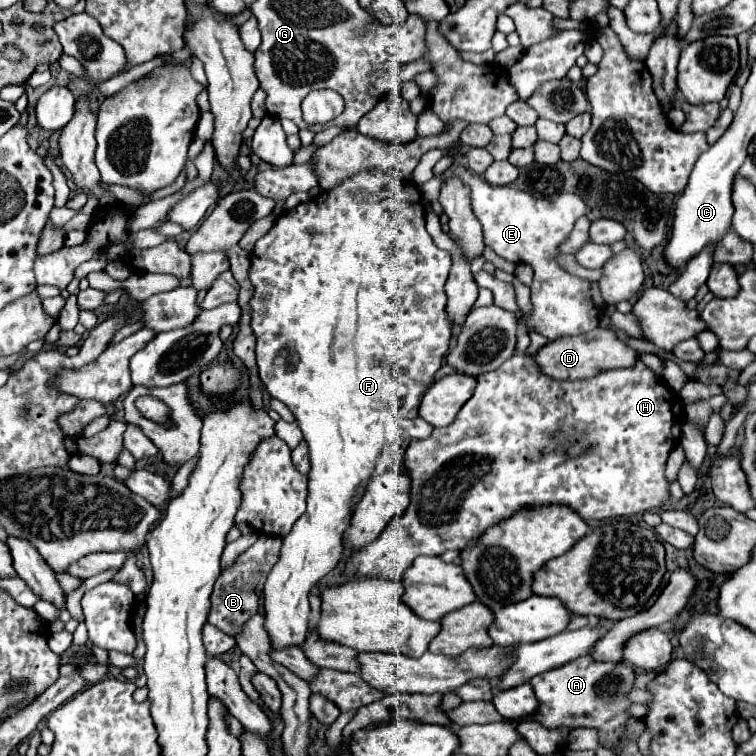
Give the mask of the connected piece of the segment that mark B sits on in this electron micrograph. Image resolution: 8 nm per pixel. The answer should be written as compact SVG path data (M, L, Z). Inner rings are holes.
M260 536L258 542L254 546L250 546L236 562L232 568L224 570L220 574L220 578L214 584L214 592L212 592L212 608L210 608L210 616L208 622L212 626L216 626L218 630L226 632L228 636L234 636L242 630L242 624L256 614L258 610L258 598L262 594L262 586L264 580L268 576L268 572L272 570L272 566L276 564L276 558L280 558L280 546L282 546L282 538L268 538L268 536Z

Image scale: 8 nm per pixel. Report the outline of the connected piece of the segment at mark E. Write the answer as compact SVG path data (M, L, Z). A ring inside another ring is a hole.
M452 164L442 174L442 182L448 182L448 178L460 178L464 186L468 186L472 212L482 224L484 244L490 246L504 260L510 260L514 264L526 262L532 266L534 310L526 324L548 340L594 330L600 322L598 316L602 316L606 310L606 302L600 294L598 282L588 282L584 278L572 276L556 262L556 256L560 256L560 244L570 236L576 220L586 212L586 204L582 202L582 198L576 194L560 194L554 200L534 198L532 194L510 186L490 186L482 176L458 164Z

